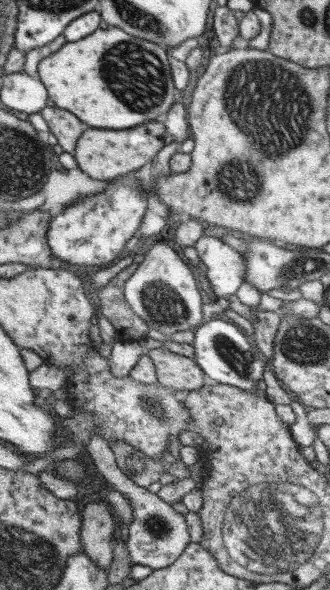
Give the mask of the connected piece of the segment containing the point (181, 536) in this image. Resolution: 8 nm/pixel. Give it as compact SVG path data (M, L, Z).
M91 435L87 442L84 448L93 460L98 477L106 487L120 492L129 501L132 519L127 525L128 535L125 543L131 562L134 565L149 566L152 570L173 564L190 543L183 513L179 514L176 509L173 509L172 504L163 502L159 495L149 492L146 487L137 486L128 476L125 476L116 465L109 445L99 435Z

